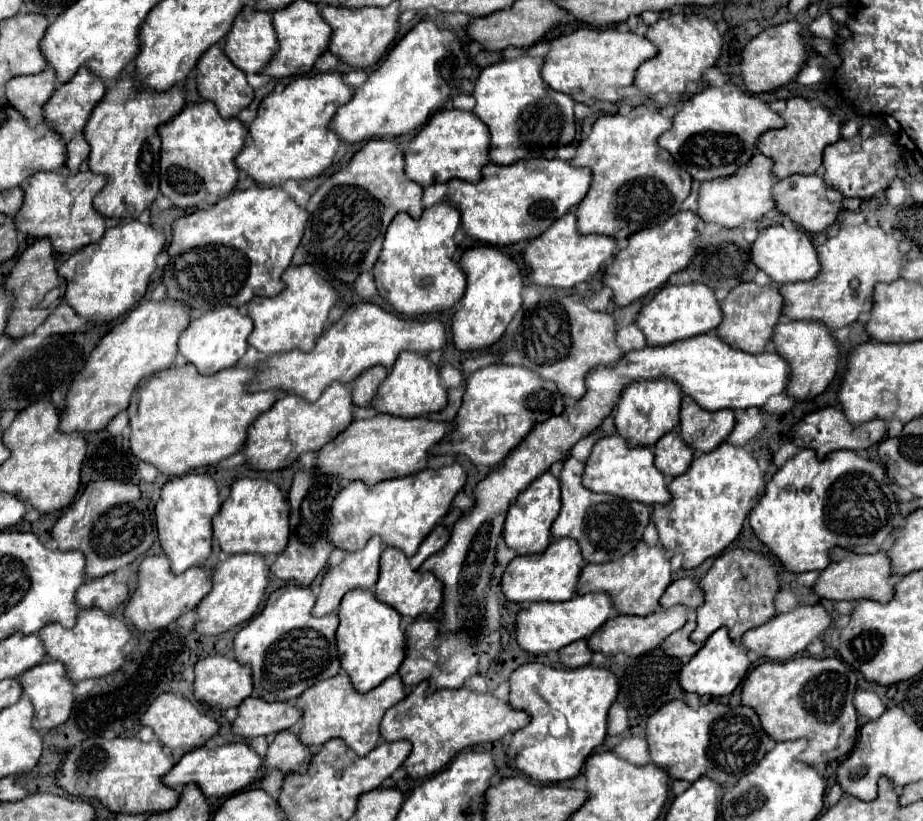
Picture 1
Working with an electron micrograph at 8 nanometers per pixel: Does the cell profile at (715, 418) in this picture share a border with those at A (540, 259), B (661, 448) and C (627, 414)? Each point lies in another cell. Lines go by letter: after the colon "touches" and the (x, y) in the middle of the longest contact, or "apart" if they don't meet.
A: apart
B: touches (685, 442)
C: touches (680, 410)

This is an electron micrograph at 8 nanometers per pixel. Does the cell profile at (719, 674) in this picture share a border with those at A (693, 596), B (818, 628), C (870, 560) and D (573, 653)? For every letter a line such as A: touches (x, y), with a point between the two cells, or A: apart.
A: apart
B: touches (745, 648)
C: apart
D: apart

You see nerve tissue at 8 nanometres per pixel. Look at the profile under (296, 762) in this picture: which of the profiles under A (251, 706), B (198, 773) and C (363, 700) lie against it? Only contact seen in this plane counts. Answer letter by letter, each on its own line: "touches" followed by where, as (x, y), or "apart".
A: touches (284, 729)
B: touches (262, 766)
C: touches (302, 741)

